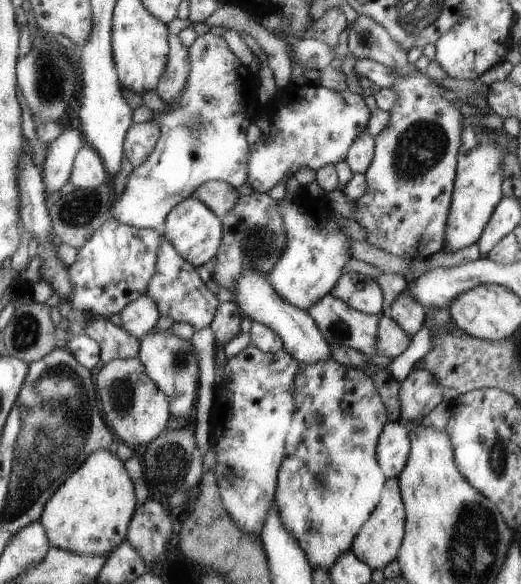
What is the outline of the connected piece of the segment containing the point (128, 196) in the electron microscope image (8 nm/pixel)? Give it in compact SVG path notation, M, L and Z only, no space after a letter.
M212 33L200 35L187 49L190 72L184 88L175 101L164 102L164 111L154 112L152 120L159 126L160 140L147 161L130 173L124 193L114 198L110 211L110 216L122 224L158 230L160 235L165 233L166 218L172 209L191 198L203 184L219 180L238 188L249 181L251 148L246 141L246 129L259 119L258 109L261 109L261 103L258 103L258 87L261 87L258 75L239 61L222 36Z

